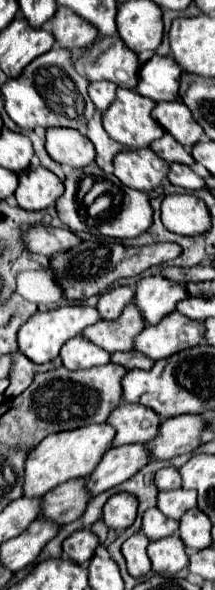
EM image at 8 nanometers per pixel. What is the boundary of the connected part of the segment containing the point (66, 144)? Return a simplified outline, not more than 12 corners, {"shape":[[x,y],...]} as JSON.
{"shape":[[48,128],[46,152],[66,168],[94,162],[94,144],[74,128]]}

